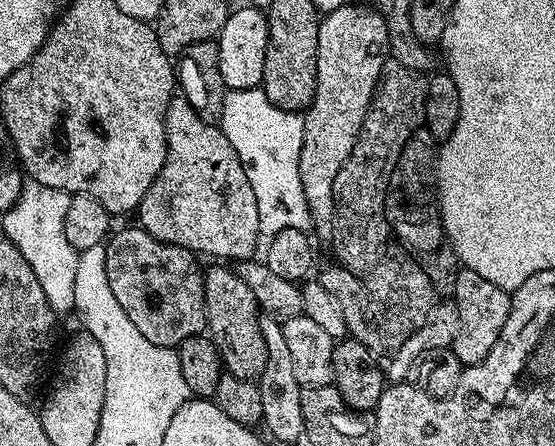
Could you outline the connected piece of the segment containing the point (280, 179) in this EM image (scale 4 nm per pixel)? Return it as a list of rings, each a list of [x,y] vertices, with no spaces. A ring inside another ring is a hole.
[[[263,89],[228,90],[218,125],[226,140],[230,140],[234,152],[238,152],[246,180],[250,180],[250,188],[254,188],[261,235],[271,236],[282,232],[282,228],[307,231],[312,225],[312,213],[302,192],[302,176],[298,176],[303,117],[295,110],[275,106]]]

